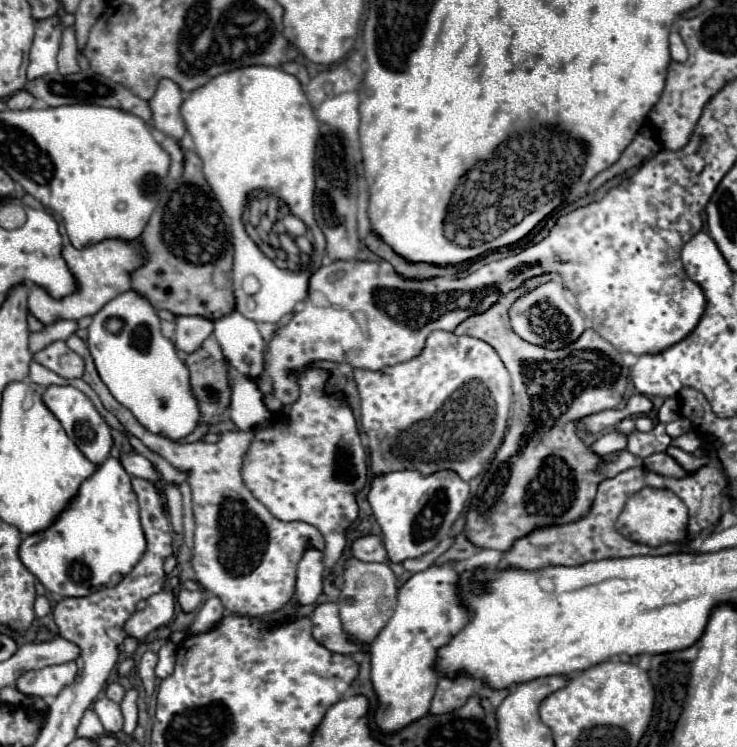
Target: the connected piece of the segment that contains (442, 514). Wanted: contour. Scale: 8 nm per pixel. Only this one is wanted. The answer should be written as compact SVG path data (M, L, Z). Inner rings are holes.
M441 470L431 476L419 472L393 472L383 478L371 478L369 504L375 520L381 526L381 538L387 548L389 562L401 564L409 558L421 558L429 550L437 548L443 536L463 512L469 498L469 484L455 472Z

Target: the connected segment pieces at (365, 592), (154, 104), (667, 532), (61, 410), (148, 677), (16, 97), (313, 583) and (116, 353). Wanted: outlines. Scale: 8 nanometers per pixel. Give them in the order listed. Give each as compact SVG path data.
M357 558L347 560L345 564L345 588L339 594L337 606L341 612L343 630L349 640L357 646L369 646L373 638L381 632L381 626L389 622L397 604L397 578L387 564L369 564Z
M161 80L155 96L149 100L153 112L153 126L175 140L181 140L187 132L179 112L181 102L183 102L183 92L173 80Z
M643 488L637 494L633 494L627 500L627 506L619 514L619 520L615 522L615 528L629 540L647 544L647 546L661 546L667 542L687 542L689 530L689 516L687 516L687 506L673 494L671 490L661 490L661 488Z
M49 386L45 390L45 394L43 394L43 402L55 414L55 418L63 424L67 436L77 444L77 448L93 464L101 464L101 462L105 462L105 458L109 458L111 448L113 448L111 428L107 426L107 422L103 420L103 416L95 410L95 406L91 404L91 400L81 390L77 390L73 386Z
M145 652L141 658L141 664L139 664L139 676L143 680L147 696L151 696L155 690L155 682L157 682L155 666L157 666L157 662L159 662L159 656L155 652Z
M19 90L17 94L13 94L9 100L7 100L7 106L9 110L27 110L35 104L35 98L33 94L29 94L27 90Z
M307 550L299 562L297 584L295 584L295 602L297 606L315 604L323 586L323 552Z
M129 290L107 302L93 316L87 328L87 346L113 398L129 408L149 432L169 440L181 440L201 422L197 422L197 402L189 394L189 370L185 370L173 342L161 334L159 324L161 320L153 306L141 294Z

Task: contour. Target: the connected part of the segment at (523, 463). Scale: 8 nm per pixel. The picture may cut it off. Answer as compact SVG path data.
M503 298L487 312L471 316L457 326L457 336L465 334L489 342L489 346L493 346L493 350L497 350L497 354L501 356L513 380L515 404L513 404L511 426L487 474L483 476L465 516L467 540L477 548L489 548L499 552L509 552L513 542L517 542L517 538L525 538L535 530L579 522L581 518L585 518L585 514L589 514L593 506L593 498L597 496L597 486L605 478L615 478L617 474L643 464L641 458L633 456L627 450L619 452L615 460L605 462L599 454L593 454L593 450L589 450L589 446L579 438L577 422L581 422L581 418L589 414L597 414L601 410L617 408L619 402L623 400L629 368L623 364L623 358L613 348L613 344L601 338L595 330L585 330L577 342L561 350L547 350L541 346L533 346L513 332L507 310L509 308Z

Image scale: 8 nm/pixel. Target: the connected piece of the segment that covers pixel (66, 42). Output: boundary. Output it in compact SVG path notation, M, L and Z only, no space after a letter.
M73 28L63 30L63 42L59 50L59 72L61 74L77 74L79 64L77 64L77 44L75 44L75 34Z

